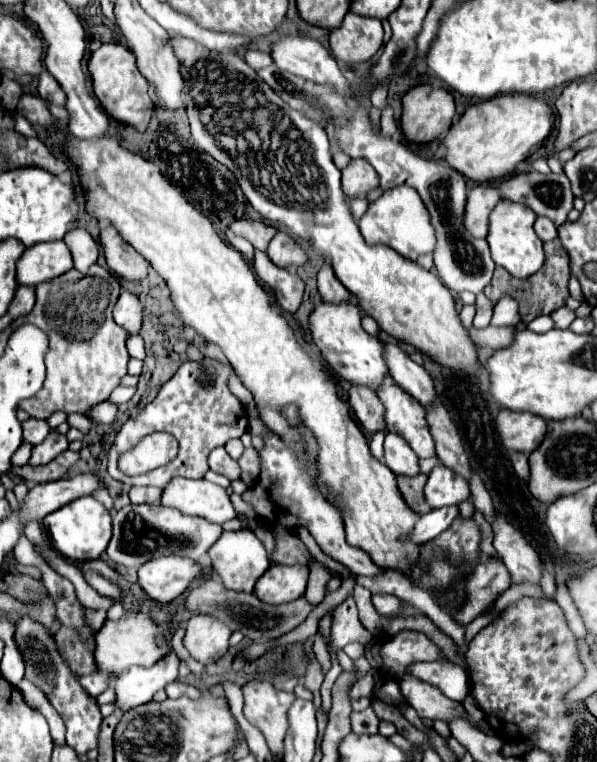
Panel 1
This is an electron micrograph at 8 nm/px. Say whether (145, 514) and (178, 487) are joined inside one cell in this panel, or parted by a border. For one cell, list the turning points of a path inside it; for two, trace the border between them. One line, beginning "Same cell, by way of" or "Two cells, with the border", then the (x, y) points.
Two cells, with the border (161, 504), (164, 507), (177, 509), (181, 514), (196, 516), (215, 523), (217, 526), (222, 526)

